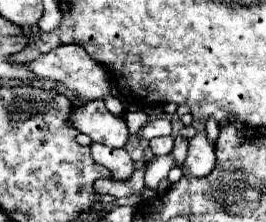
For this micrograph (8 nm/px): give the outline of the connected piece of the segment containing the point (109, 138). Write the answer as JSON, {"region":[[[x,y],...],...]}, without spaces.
{"region":[[[100,101],[84,103],[82,107],[74,109],[70,123],[76,131],[86,133],[92,137],[92,141],[104,143],[108,147],[124,147],[130,137],[126,121],[112,115]]]}

